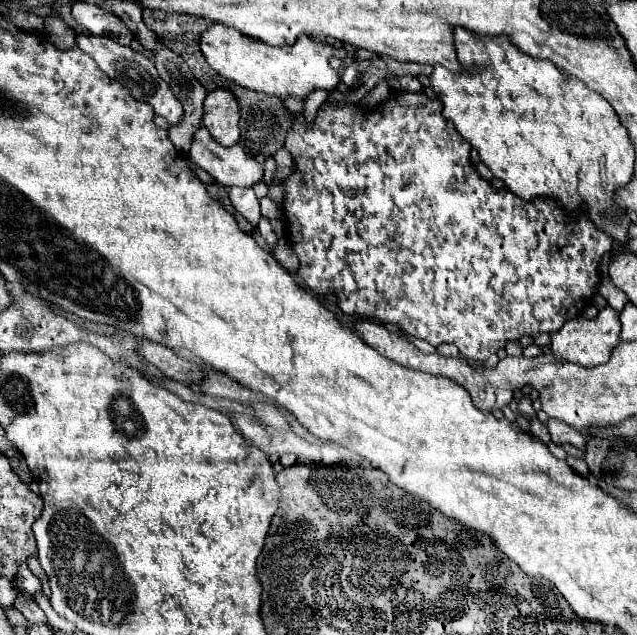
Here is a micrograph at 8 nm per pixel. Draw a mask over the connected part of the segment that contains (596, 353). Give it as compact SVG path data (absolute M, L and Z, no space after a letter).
M605 307L599 311L595 319L579 317L579 319L567 321L567 325L559 329L559 333L551 335L551 353L557 355L559 361L575 363L581 367L597 367L609 359L611 349L619 343L619 331L621 331L619 313L613 307Z

